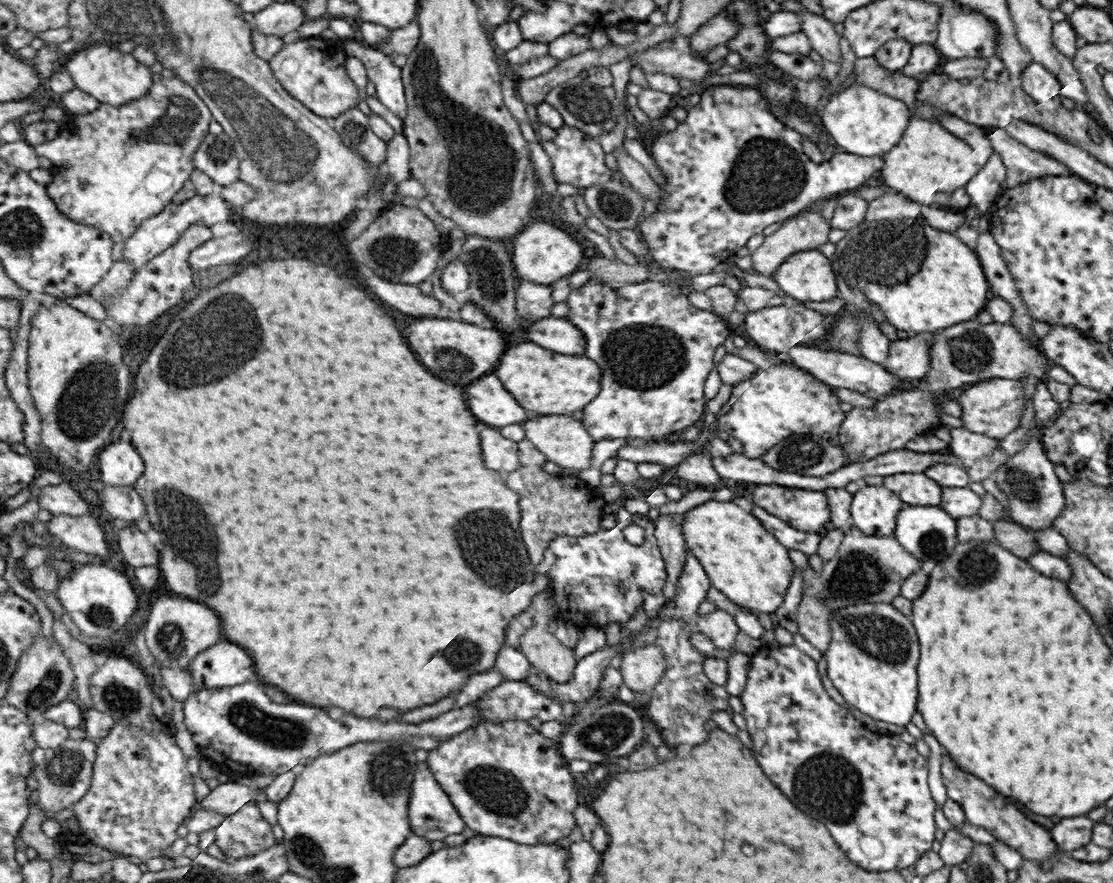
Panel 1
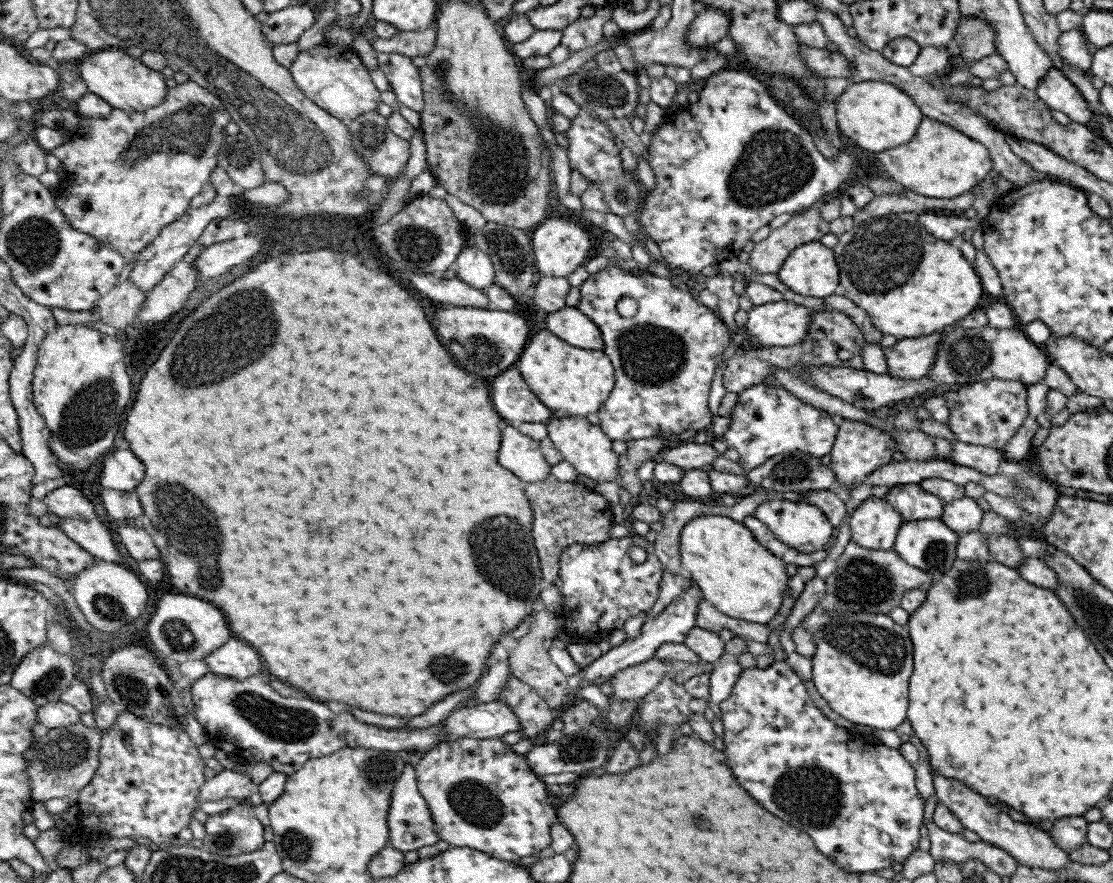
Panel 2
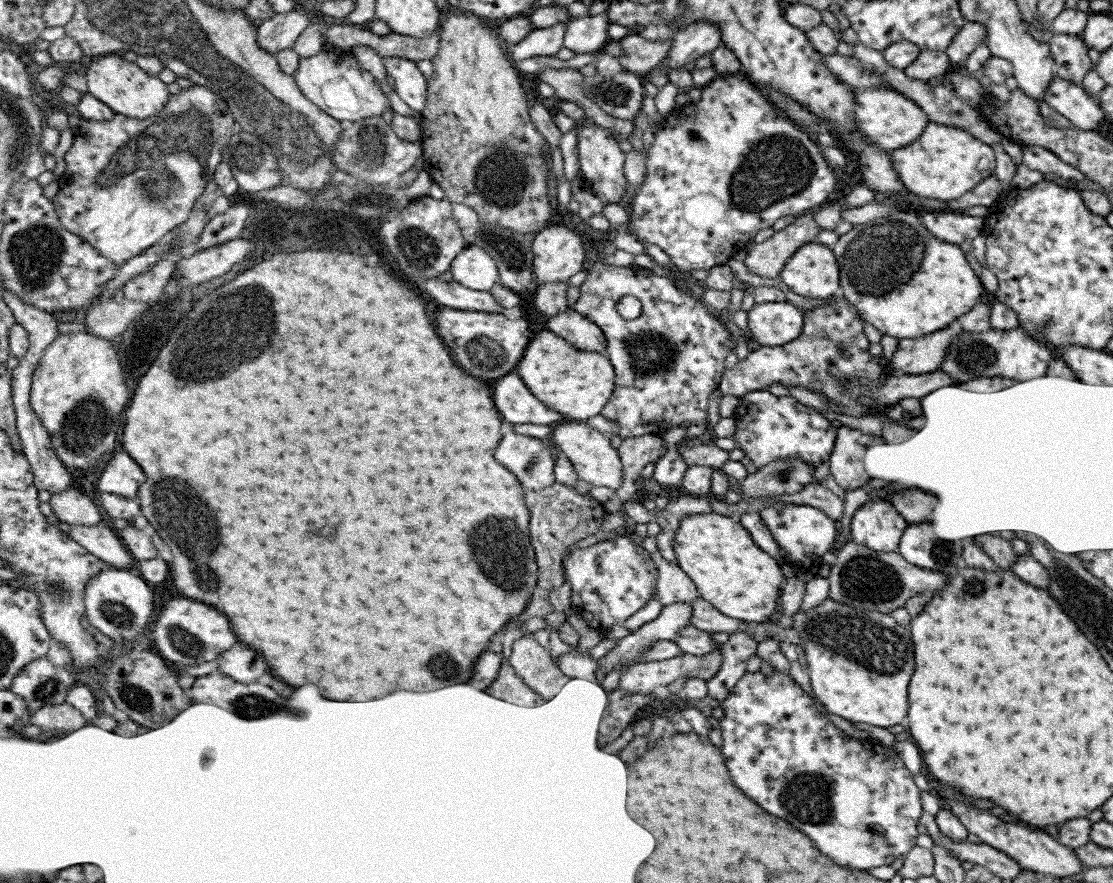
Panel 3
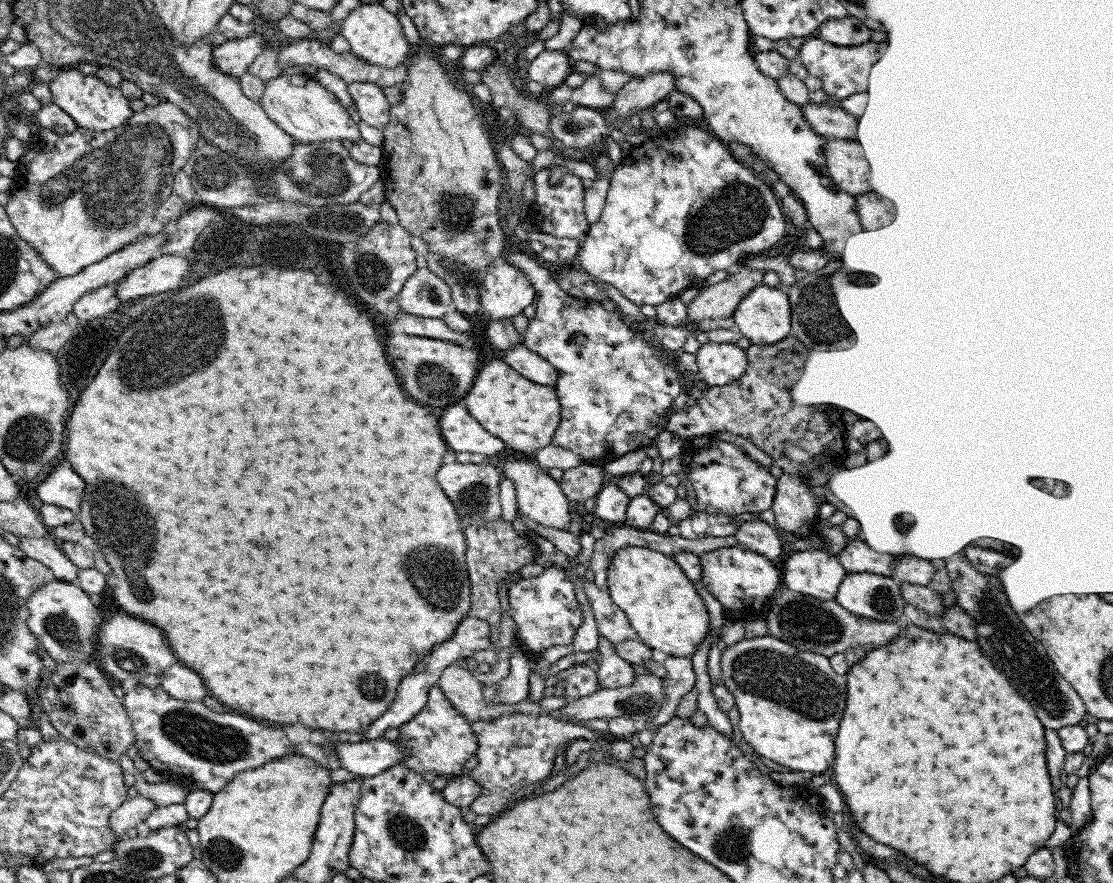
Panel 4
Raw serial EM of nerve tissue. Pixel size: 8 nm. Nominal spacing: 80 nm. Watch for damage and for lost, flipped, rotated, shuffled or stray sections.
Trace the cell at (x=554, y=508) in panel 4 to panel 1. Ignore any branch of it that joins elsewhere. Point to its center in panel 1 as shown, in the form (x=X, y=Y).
(x=566, y=443)

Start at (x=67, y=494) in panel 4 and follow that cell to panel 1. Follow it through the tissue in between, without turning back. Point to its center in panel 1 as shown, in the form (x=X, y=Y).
(x=122, y=464)

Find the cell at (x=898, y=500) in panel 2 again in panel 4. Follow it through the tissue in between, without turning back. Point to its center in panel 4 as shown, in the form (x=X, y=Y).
(x=857, y=557)

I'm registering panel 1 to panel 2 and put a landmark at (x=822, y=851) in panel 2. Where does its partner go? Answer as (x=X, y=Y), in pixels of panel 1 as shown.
(x=841, y=846)

